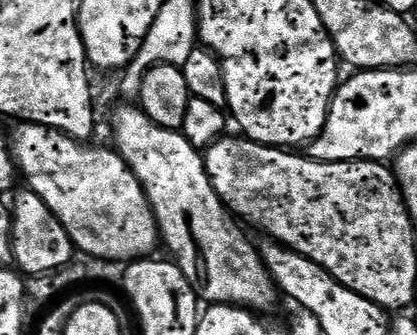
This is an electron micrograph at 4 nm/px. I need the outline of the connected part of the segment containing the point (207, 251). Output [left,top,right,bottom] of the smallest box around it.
[113,105,279,313]

